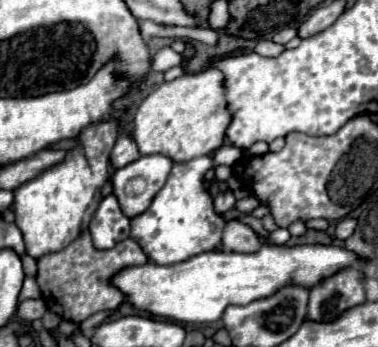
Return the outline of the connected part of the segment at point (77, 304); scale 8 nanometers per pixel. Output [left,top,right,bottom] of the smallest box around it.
[36,230,148,324]

